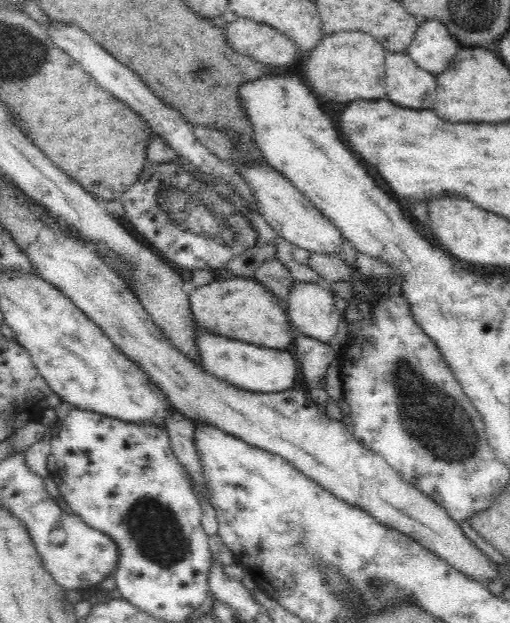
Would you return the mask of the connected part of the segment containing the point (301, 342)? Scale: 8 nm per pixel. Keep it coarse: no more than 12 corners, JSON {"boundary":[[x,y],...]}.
{"boundary":[[295,333],[291,349],[305,385],[322,387],[332,346]]}

